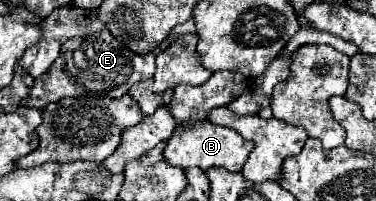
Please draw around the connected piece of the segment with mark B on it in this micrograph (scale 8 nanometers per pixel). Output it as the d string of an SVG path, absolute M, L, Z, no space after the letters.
M200 121L192 129L176 129L176 133L168 139L168 145L164 149L164 157L170 165L178 165L182 169L200 167L202 171L210 167L224 167L228 171L242 171L250 151L254 149L254 141L244 139L238 131L222 125L214 125L210 121Z

